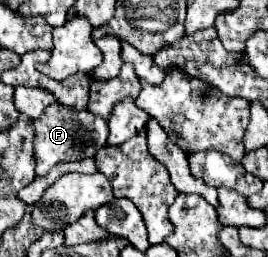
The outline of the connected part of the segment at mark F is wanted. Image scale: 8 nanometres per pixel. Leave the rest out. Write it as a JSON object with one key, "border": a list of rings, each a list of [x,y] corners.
{"border":[[[59,102],[47,106],[47,110],[35,120],[35,164],[37,174],[47,174],[49,168],[53,168],[57,162],[69,162],[69,160],[85,160],[93,158],[97,150],[101,150],[107,144],[107,122],[89,110],[75,110],[71,106],[63,106]]]}

